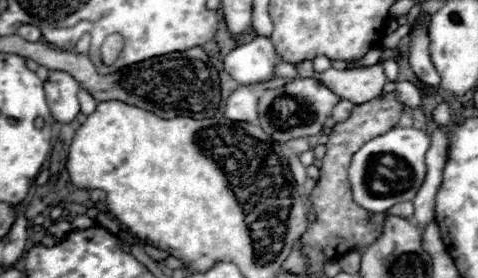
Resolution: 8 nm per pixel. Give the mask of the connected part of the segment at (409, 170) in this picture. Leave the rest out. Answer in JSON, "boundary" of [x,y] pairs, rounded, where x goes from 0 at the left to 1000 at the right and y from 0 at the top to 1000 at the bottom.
{"boundary":[[[822,460],[801,489],[789,489],[759,518],[730,597],[730,647],[743,727],[772,763],[805,763],[835,727],[864,719],[885,669],[893,597],[889,554],[902,525],[902,496],[872,460]]]}

